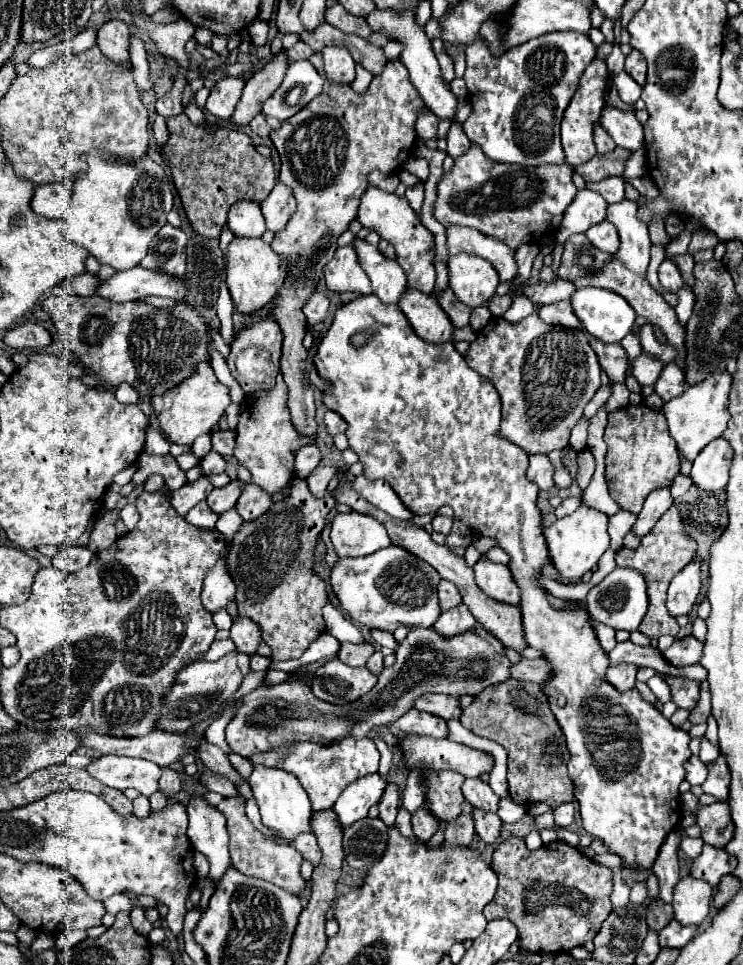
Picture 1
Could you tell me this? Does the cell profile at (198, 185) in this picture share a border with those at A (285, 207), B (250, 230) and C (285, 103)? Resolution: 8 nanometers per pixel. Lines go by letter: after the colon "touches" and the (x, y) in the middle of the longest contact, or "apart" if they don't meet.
A: touches (269, 192)
B: touches (237, 202)
C: apart

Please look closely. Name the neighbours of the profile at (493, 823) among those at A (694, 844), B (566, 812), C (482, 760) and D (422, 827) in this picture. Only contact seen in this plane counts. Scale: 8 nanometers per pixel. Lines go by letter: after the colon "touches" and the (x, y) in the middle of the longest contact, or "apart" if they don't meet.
A: apart
B: apart
C: apart
D: apart

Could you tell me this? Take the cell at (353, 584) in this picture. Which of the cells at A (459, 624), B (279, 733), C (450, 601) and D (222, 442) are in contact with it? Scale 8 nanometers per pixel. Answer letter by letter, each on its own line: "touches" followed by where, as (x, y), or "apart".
A: touches (437, 619)
B: touches (421, 627)
C: touches (438, 597)
D: apart

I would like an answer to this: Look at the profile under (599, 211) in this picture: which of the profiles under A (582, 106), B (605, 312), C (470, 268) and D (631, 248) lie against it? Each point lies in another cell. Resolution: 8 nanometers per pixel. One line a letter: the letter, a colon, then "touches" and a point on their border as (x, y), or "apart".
A: apart
B: apart
C: apart
D: touches (606, 212)

